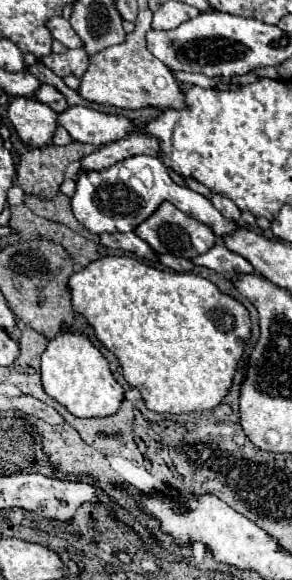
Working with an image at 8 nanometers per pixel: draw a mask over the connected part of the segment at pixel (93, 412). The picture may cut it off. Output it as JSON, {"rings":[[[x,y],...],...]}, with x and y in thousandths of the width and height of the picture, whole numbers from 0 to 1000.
{"rings":[[[219,571],[164,591],[144,612],[137,647],[144,647],[144,671],[260,719],[288,722],[370,719],[390,716],[411,695],[425,691],[425,671],[384,650],[370,622],[315,595],[315,588],[274,574]]]}

